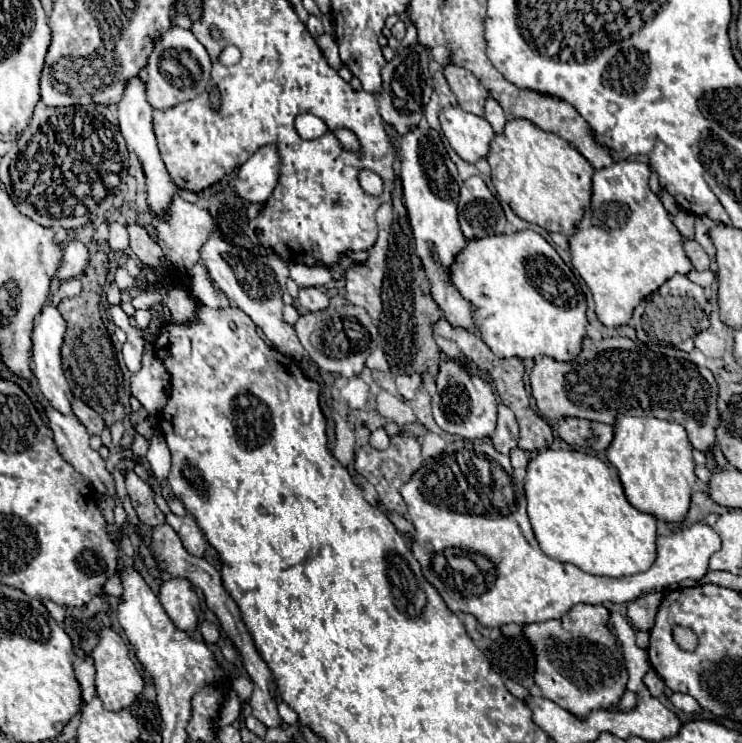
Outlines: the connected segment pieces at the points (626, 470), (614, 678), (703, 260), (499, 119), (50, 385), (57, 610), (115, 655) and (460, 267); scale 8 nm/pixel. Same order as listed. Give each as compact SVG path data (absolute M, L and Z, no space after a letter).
M618 417L614 425L614 439L608 447L608 461L616 467L624 493L638 511L652 513L660 521L666 521L666 523L682 521L686 517L688 505L690 505L690 493L696 483L696 475L694 475L692 445L688 441L686 429L680 423L662 421L654 417Z
M574 605L564 617L550 619L544 623L532 623L530 629L524 629L524 635L530 639L536 651L536 675L534 681L542 689L542 695L576 717L586 717L594 709L606 709L620 701L626 691L628 671L624 657L616 645L614 633L608 625L608 609L604 605Z
M694 239L692 241L684 241L684 253L692 261L696 271L706 271L710 267L710 259L708 259L706 251Z
M488 93L488 99L486 99L486 113L484 113L484 117L492 125L494 133L502 133L506 117L504 117L504 111L502 111L500 103L490 93Z
M46 303L40 311L40 315L34 319L34 329L32 329L32 345L34 345L34 375L38 379L38 387L40 393L50 401L50 405L54 409L58 409L64 415L70 415L70 385L64 377L62 371L62 357L60 357L60 347L64 343L64 331L66 331L66 321L60 315L58 307L54 307L52 303Z
M44 599L42 603L44 603L44 607L48 609L50 617L52 617L56 623L64 625L64 619L66 619L66 609L64 609L64 607L60 607L60 605L56 605L56 603L54 603L54 601L50 601L50 599Z
M96 627L96 633L98 633L98 643L92 651L92 659L94 659L94 667L96 667L96 679L94 679L96 695L102 699L106 709L118 711L118 709L128 707L138 697L138 693L142 693L144 677L142 677L138 665L132 663L128 645L122 641L122 637L114 629Z
M516 231L516 233L510 233L510 235L488 235L488 237L482 237L482 239L468 239L466 247L454 257L454 263L450 265L448 273L450 273L450 279L448 279L450 285L472 307L472 319L474 319L474 327L476 327L478 337L490 347L490 351L494 351L494 355L498 355L498 357L518 357L518 359L534 359L534 357L546 355L546 357L552 357L556 361L572 361L580 353L582 339L586 335L586 331L584 331L584 327L586 327L586 299L584 299L584 293L582 293L582 289L578 285L578 279L572 273L572 269L560 259L560 255L554 251L554 247L542 235L538 235L536 231Z

